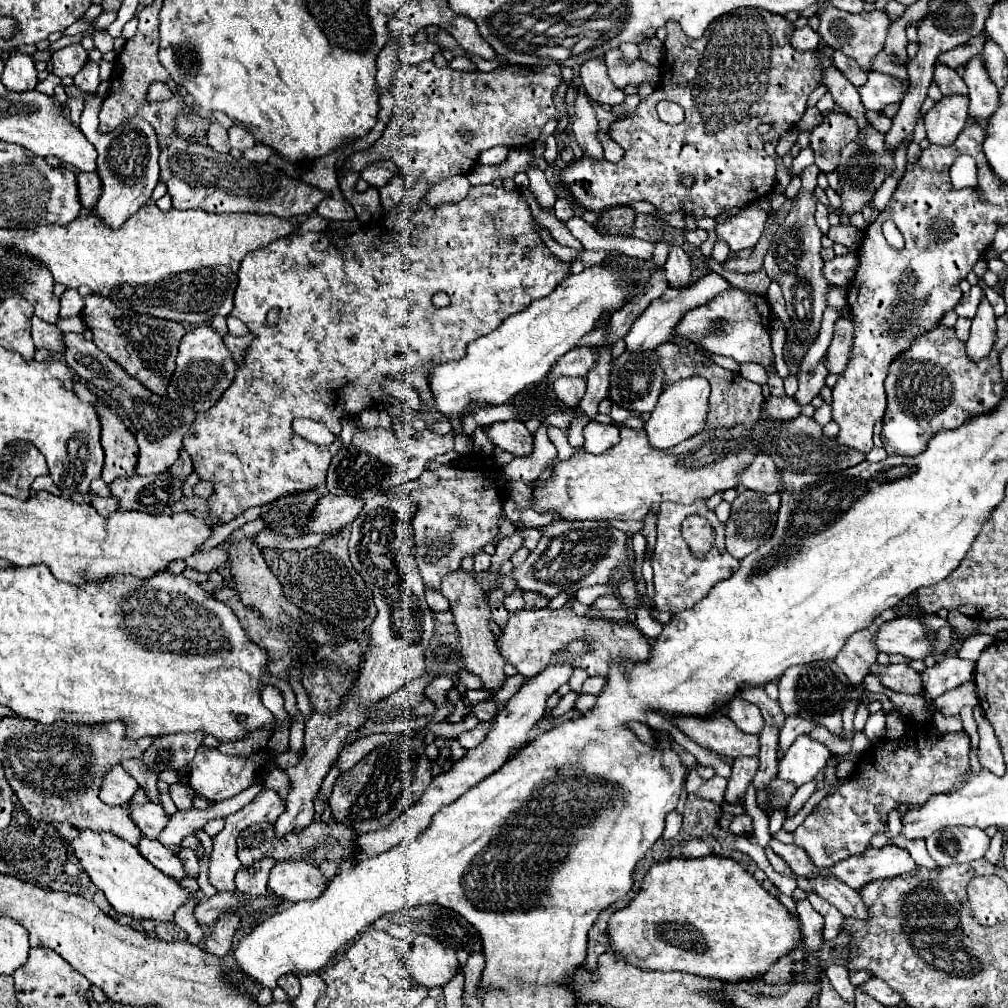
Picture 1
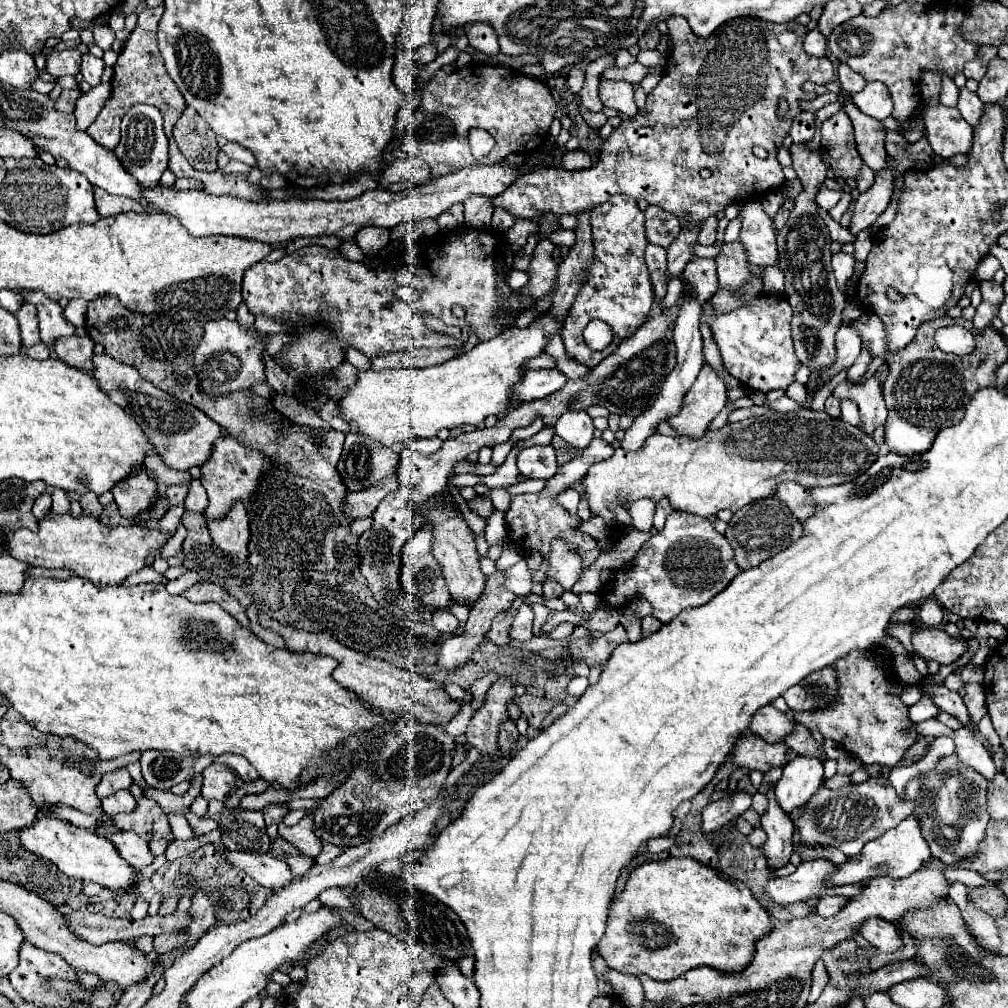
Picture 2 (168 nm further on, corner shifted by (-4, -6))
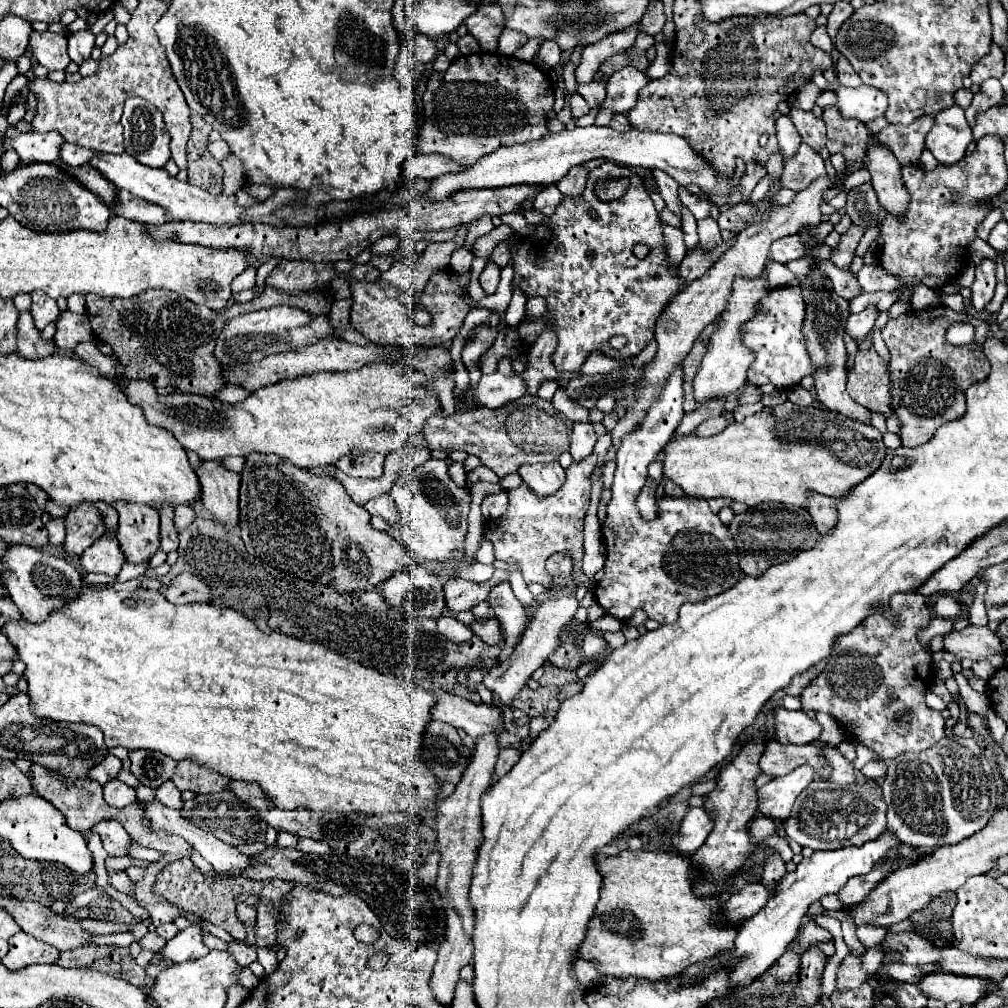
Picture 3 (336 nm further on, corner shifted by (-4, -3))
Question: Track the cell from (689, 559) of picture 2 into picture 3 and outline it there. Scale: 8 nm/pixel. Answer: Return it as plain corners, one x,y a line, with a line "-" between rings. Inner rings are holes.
682,364
674,368
660,396
646,410
642,422
622,438
616,454
616,474
612,498
606,508
602,536
606,546
604,578
596,584
594,596
604,612
626,622
634,610
642,608
648,618
660,624
674,624
678,608
684,602
702,602
726,592
740,580
738,554
728,528
708,508
706,500
690,500
690,496
658,500
660,518
644,522
634,500
646,484
646,468
660,452
662,444
672,438
684,418
684,376

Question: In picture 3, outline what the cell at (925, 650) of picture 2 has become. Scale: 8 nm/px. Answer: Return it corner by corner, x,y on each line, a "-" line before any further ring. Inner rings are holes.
966,626
964,630
948,632
942,640
944,650
954,654
956,658
984,660
990,654
1004,652
1004,646
996,632
988,630
988,626

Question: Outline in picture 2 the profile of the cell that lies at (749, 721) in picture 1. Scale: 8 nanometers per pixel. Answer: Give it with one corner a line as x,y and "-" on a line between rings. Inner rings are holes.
766,705
756,711
750,731
768,743
780,743
796,725
798,723
788,713
780,713
772,705

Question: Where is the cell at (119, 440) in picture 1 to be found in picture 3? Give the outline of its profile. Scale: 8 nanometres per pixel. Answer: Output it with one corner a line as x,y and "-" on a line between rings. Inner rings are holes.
118,500
114,508
120,514
118,542
126,552
128,562
142,562
152,558
160,548
160,512
154,506
132,504

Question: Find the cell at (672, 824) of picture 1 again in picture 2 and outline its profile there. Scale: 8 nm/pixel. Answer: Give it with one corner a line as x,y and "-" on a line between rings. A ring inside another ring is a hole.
658,837
658,839
650,839
646,843
646,847
648,847
650,853
662,853
662,851
670,849
672,845
674,845
674,839
672,837

